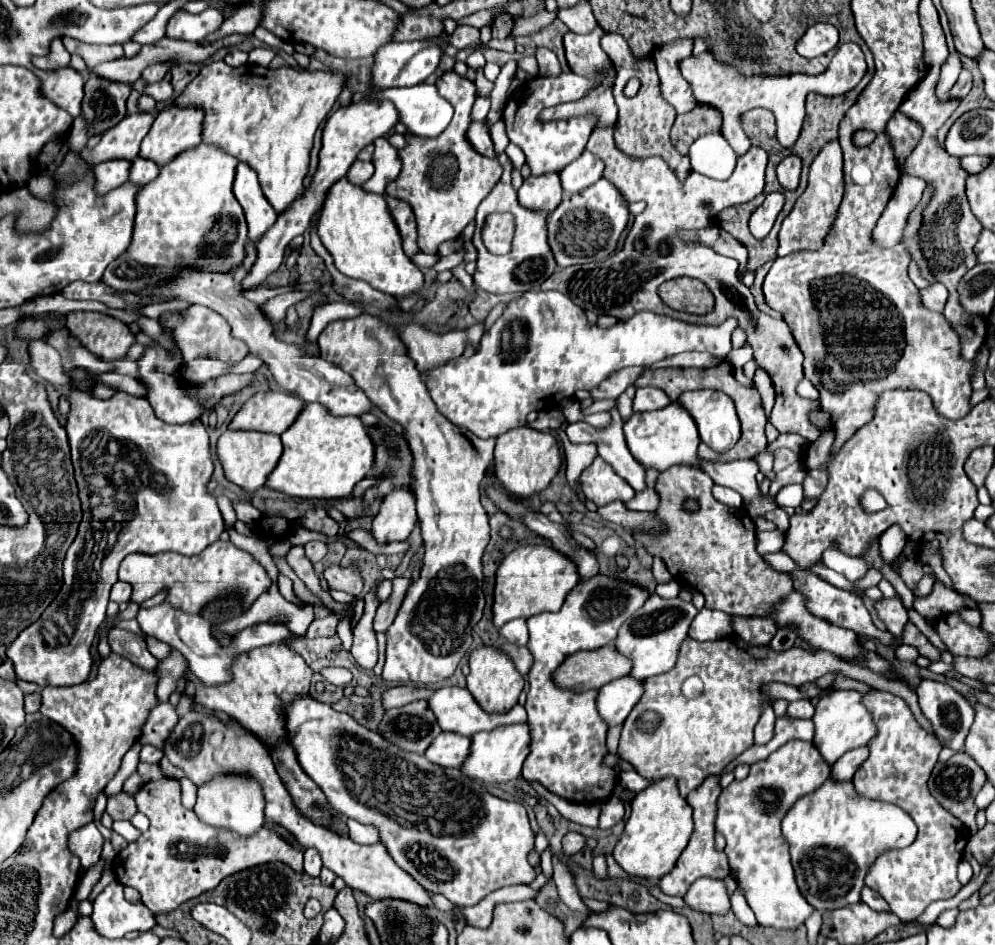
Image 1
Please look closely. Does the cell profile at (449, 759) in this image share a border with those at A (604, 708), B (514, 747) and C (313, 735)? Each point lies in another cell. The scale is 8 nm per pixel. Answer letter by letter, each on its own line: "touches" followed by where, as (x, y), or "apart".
A: apart
B: touches (467, 754)
C: touches (439, 765)

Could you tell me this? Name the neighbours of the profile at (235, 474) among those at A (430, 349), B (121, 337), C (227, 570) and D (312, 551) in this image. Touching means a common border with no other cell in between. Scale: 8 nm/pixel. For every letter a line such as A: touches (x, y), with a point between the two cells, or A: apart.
A: apart
B: apart
C: apart
D: apart

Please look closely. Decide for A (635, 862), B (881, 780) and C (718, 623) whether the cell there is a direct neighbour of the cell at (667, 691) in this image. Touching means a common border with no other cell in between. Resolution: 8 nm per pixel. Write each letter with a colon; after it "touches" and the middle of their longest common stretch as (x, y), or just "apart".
A: touches (676, 784)
B: touches (918, 722)
C: touches (708, 640)

